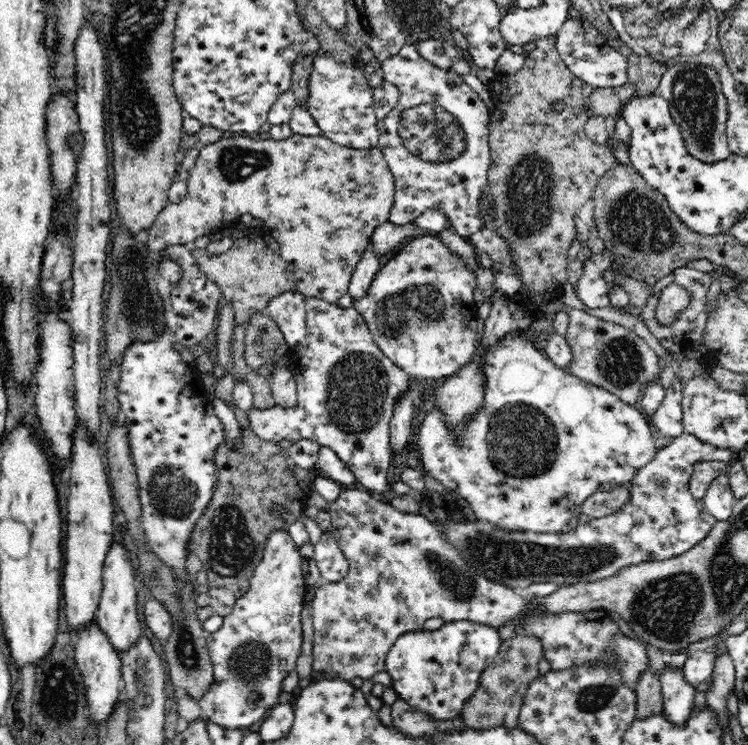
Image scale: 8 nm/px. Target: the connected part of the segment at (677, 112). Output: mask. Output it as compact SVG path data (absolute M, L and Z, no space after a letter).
M677 63L662 76L656 93L666 99L667 110L679 125L686 151L704 163L728 158L731 153L726 135L728 103L722 92L720 75L714 68L702 64Z

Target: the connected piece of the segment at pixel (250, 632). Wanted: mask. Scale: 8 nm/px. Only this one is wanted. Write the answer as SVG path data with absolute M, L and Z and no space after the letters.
M273 531L266 542L261 561L254 568L247 591L236 599L231 614L223 618L222 626L206 635L209 657L212 661L214 682L199 700L202 715L210 722L227 729L252 726L262 720L276 704L282 693L282 680L296 668L302 648L302 610L308 591L302 571L303 557L289 532Z

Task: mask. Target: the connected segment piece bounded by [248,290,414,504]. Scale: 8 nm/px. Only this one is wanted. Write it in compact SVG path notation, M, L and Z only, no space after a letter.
M288 290L274 296L266 310L284 333L288 343L287 355L289 371L297 384L298 404L291 409L274 406L269 409L254 409L248 412L249 426L264 441L280 442L290 439L293 442L309 438L322 447L331 448L346 467L355 474L357 481L374 497L380 497L383 504L391 504L396 497L390 490L388 469L392 460L390 450L390 427L394 405L404 391L410 389L414 378L398 368L373 341L363 316L354 308L341 308L336 302L318 297L304 296L298 290Z

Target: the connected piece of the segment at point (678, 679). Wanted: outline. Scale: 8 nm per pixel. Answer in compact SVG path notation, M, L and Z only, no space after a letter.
M666 664L659 679L664 705L662 714L674 725L684 724L695 707L694 696L698 689L684 679L682 667Z

